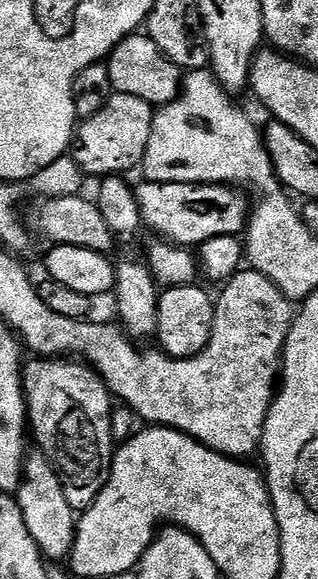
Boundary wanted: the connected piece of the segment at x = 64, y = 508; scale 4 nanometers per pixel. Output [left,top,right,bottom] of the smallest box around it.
[16,456,77,562]

